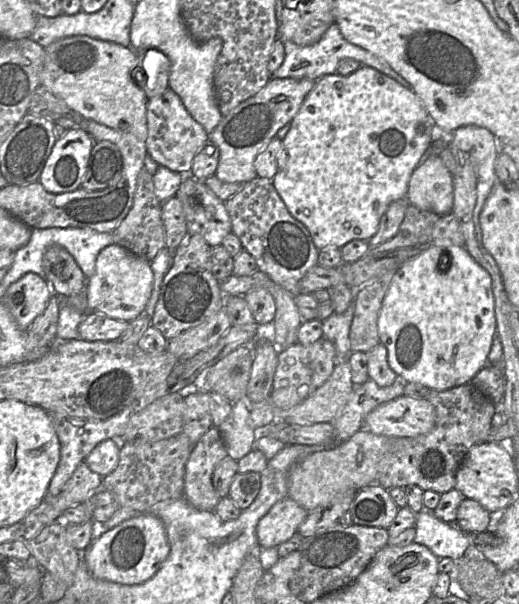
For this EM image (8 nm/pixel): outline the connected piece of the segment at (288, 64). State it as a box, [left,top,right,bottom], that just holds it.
[272,23,411,89]

